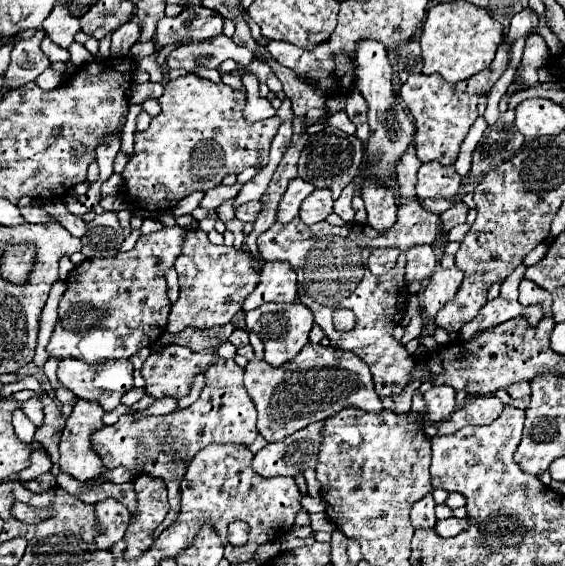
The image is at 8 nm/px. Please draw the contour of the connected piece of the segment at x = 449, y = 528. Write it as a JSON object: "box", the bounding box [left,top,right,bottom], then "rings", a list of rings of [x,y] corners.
{"box":[435,518,467,538],"rings":[[[447,518],[447,520],[439,520],[435,524],[435,532],[441,538],[453,538],[457,534],[461,534],[467,528],[467,518]]]}

